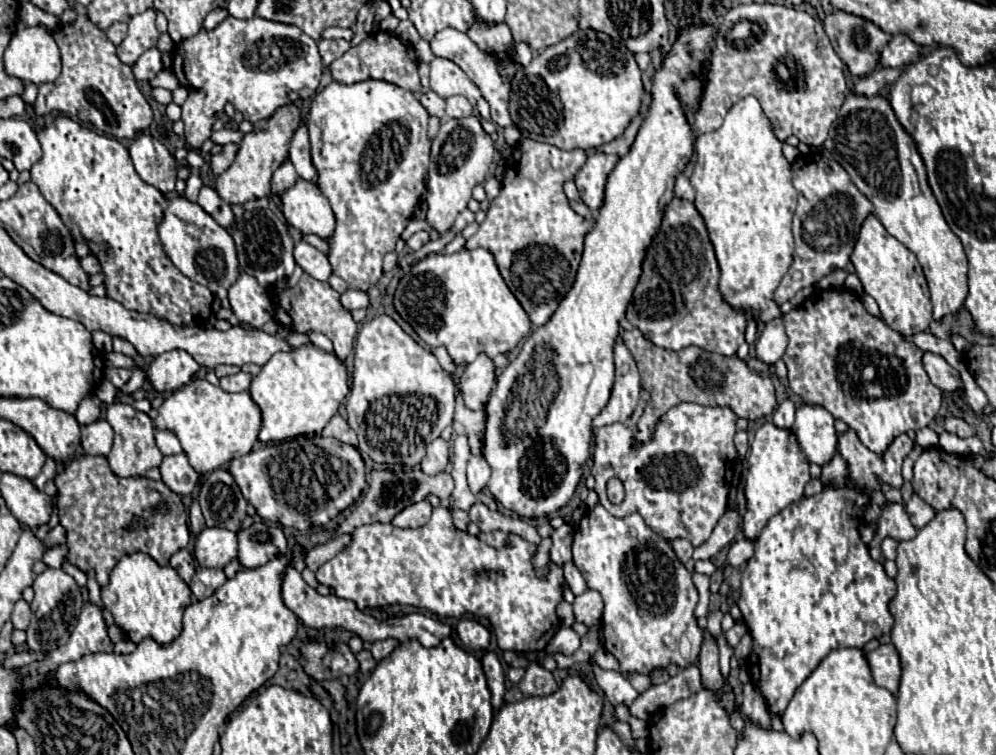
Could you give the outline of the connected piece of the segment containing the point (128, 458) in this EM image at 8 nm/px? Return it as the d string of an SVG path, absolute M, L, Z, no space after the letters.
M113 403L107 407L105 419L109 421L109 425L115 431L115 443L113 443L113 449L107 455L107 459L117 477L139 477L139 475L145 475L151 467L161 465L163 453L155 445L155 437L153 437L155 427L147 413L141 413L127 403Z

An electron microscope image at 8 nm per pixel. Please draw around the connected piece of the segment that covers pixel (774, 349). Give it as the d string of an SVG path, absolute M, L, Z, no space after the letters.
M783 317L771 319L769 323L765 323L759 341L757 341L757 357L767 363L773 365L775 361L779 361L785 353L787 347L787 335L785 335L785 325L783 325Z

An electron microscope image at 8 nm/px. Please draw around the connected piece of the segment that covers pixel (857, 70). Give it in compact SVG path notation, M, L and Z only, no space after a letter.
M833 11L823 19L825 25L825 33L833 43L833 49L837 51L837 55L841 57L841 61L845 63L845 67L849 69L849 73L853 77L867 77L871 75L877 67L879 67L879 59L881 59L881 51L885 47L885 43L889 43L891 35L885 33L881 27L877 27L873 21L867 21L865 17L857 17L845 11Z

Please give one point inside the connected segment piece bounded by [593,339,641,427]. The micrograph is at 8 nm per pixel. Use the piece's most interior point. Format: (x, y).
(625, 393)

